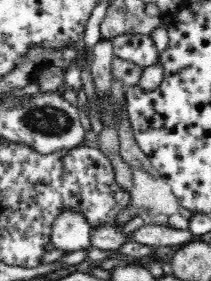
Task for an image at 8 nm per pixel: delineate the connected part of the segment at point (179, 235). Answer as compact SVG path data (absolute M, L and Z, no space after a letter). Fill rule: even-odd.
M144 225L133 234L134 240L146 246L178 246L192 242L188 229L180 230L168 225Z

